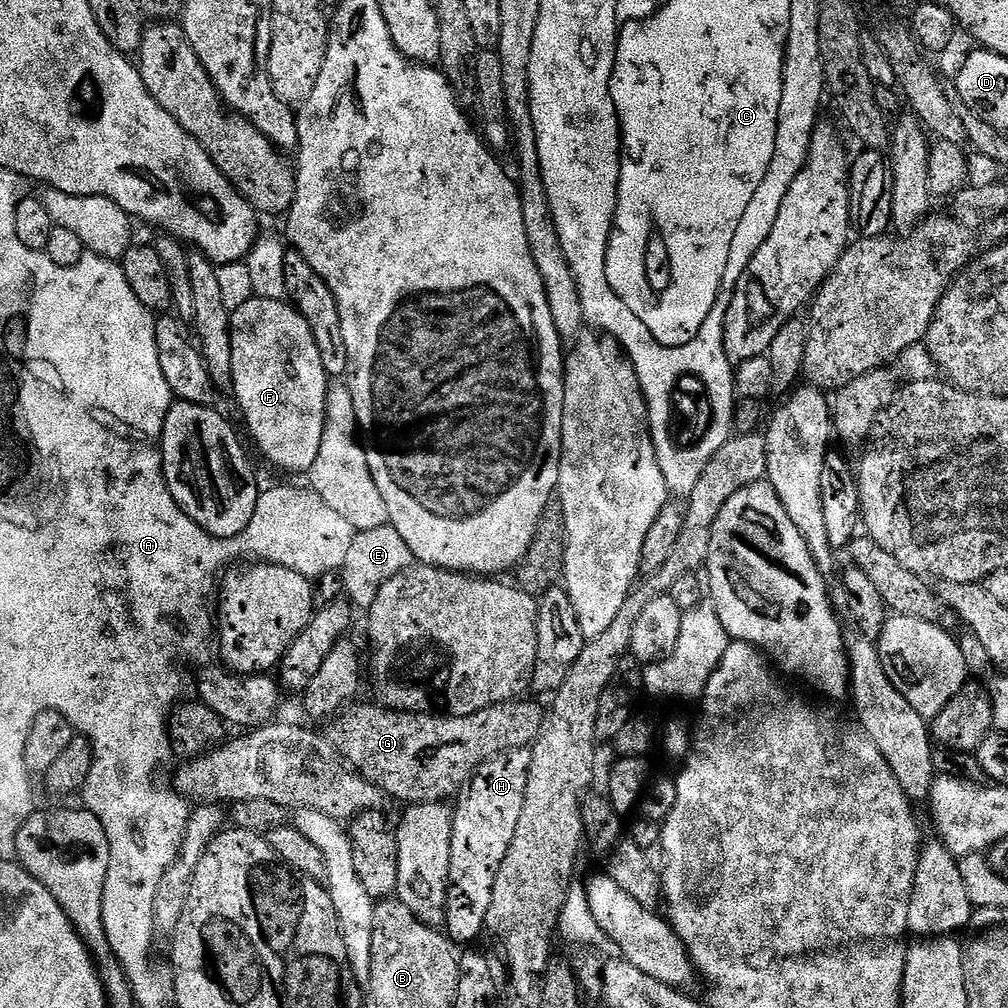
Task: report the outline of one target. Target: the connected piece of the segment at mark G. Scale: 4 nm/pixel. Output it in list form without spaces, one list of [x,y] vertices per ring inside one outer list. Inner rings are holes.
[[[528,698],[495,704],[486,710],[478,710],[465,716],[397,712],[373,704],[360,704],[357,708],[352,706],[340,712],[331,721],[330,739],[339,748],[348,767],[370,781],[375,788],[379,788],[385,797],[393,796],[394,799],[401,800],[404,806],[451,801],[486,761],[493,760],[498,754],[532,745],[546,719],[545,709],[531,704]]]

